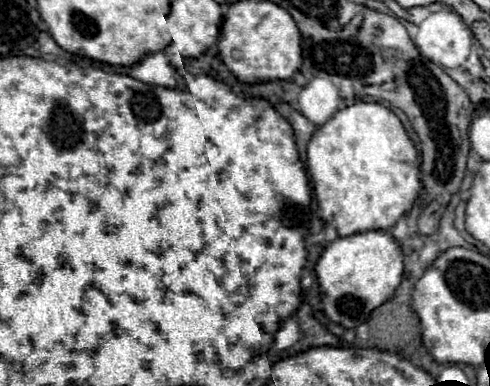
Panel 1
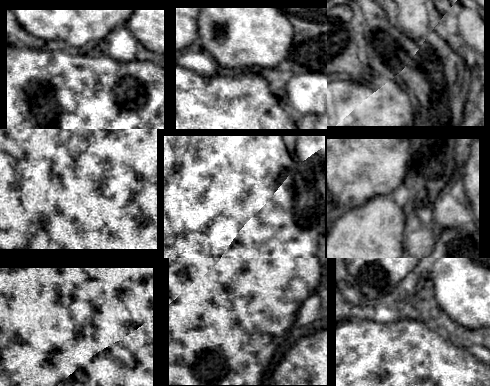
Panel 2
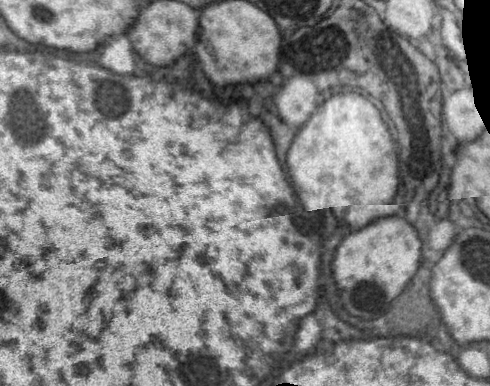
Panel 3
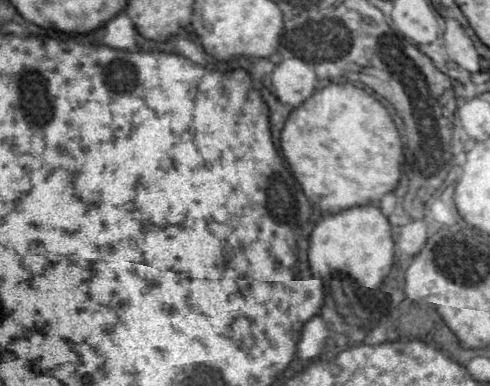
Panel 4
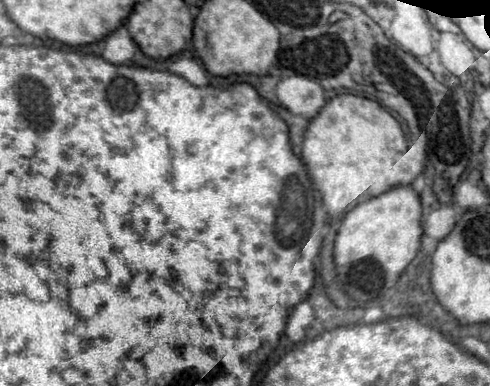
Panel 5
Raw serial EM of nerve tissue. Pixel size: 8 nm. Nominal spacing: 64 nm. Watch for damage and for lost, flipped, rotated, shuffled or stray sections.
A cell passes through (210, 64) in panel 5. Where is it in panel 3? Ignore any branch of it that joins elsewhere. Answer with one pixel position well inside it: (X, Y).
(236, 41)

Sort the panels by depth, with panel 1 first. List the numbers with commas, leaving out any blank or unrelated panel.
1, 3, 4, 5, 2

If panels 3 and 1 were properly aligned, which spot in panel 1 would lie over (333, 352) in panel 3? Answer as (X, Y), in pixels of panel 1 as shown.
(312, 353)

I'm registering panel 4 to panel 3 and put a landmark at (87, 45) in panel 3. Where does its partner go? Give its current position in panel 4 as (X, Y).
(95, 32)

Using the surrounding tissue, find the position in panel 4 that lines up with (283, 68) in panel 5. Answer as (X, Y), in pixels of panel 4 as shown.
(283, 46)

